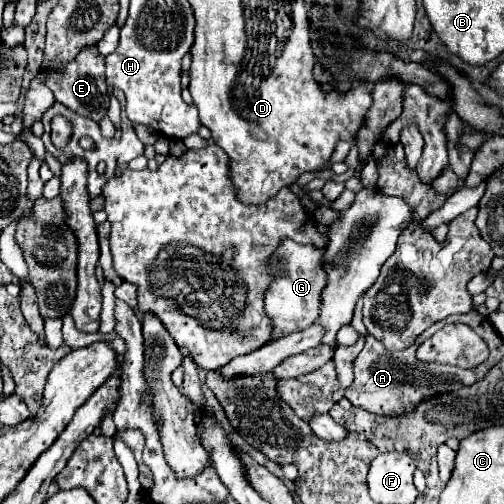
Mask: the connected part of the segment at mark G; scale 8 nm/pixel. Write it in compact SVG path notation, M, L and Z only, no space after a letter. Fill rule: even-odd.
M282 239L278 249L264 261L264 267L268 267L268 275L272 277L272 283L264 295L264 303L266 313L272 319L274 339L304 331L318 321L322 307L322 291L328 285L328 273L324 271L324 251L324 247L300 245L292 239Z

